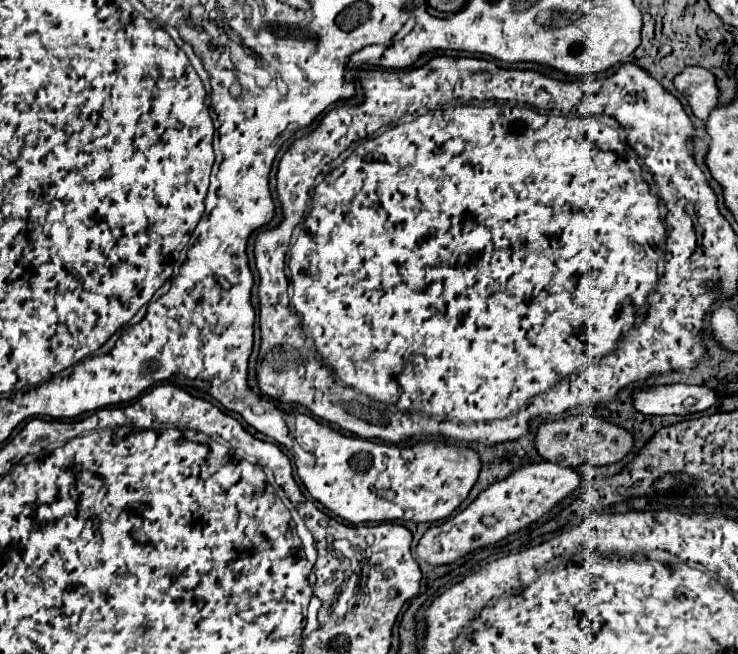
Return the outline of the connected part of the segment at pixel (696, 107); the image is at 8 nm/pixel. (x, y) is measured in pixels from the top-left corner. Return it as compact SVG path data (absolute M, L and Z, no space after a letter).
M686 67L672 79L678 93L682 93L698 119L706 119L718 105L718 87L710 71L702 67Z

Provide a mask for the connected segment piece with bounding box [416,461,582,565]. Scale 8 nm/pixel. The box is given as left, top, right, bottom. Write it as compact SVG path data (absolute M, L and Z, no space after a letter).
M548 461L520 467L514 473L510 473L506 479L486 487L464 511L456 513L444 523L430 527L418 541L416 555L430 565L452 563L462 555L470 553L472 549L496 543L506 535L516 533L528 527L530 523L538 521L556 503L572 495L580 485L582 485L582 477L572 467L562 467Z

